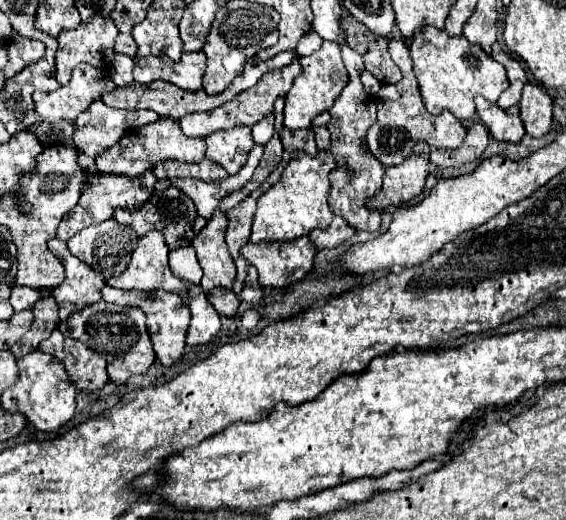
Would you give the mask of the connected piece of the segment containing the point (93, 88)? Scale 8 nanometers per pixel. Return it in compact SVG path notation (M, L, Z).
M78 66L72 72L72 80L68 86L62 86L54 92L34 92L34 104L36 104L36 112L42 118L42 124L32 126L30 130L38 136L40 142L48 140L50 144L72 138L72 132L76 128L76 116L80 112L84 112L92 102L100 100L104 92L114 90L114 88L116 88L116 84L112 82L112 78L104 70L94 68L94 66Z

